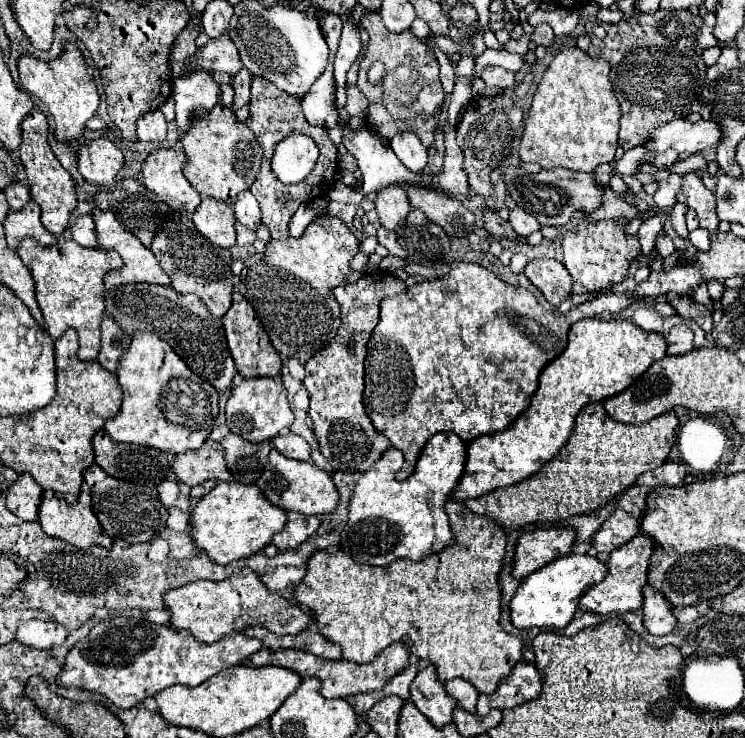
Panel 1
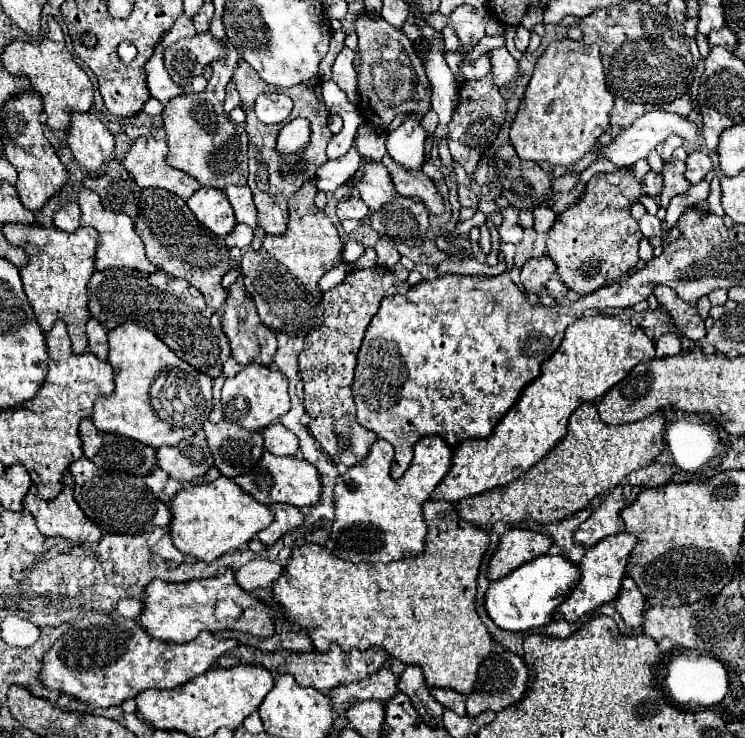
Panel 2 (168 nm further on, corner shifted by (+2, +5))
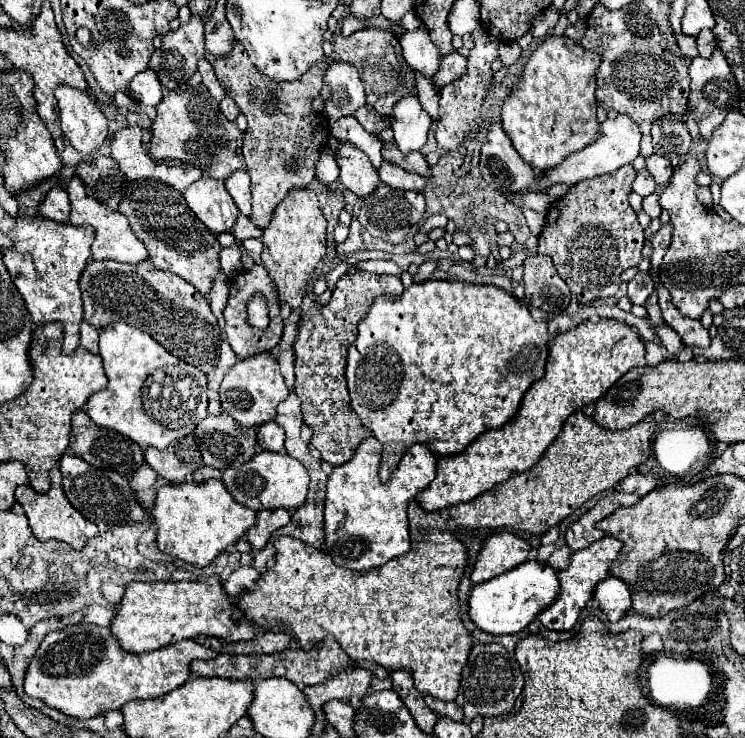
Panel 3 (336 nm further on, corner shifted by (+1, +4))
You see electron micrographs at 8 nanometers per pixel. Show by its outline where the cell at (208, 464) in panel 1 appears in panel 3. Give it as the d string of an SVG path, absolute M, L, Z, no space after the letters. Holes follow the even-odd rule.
M192 435L172 441L164 451L148 447L144 451L144 459L160 477L170 483L182 483L188 473L202 465L200 451L196 449L196 441Z

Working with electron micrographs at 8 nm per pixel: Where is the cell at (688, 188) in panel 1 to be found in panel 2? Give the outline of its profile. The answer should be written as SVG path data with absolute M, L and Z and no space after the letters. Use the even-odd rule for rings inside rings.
M667 160L665 168L663 168L663 178L665 178L665 186L663 186L663 192L661 192L661 206L667 208L669 206L669 200L673 196L679 196L683 192L687 192L691 188L691 182L685 178L685 162L679 162L679 160Z

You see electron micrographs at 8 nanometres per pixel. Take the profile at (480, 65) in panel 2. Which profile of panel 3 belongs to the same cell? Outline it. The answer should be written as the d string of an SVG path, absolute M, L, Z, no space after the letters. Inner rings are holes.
M450 53L440 59L440 67L434 73L432 83L436 87L444 87L452 83L456 77L460 77L464 73L464 67L466 67L466 57L462 57L460 53Z

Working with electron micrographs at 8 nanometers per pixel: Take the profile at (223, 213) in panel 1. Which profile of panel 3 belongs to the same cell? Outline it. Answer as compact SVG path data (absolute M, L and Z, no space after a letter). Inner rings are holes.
M208 175L200 177L184 191L184 199L188 207L194 211L194 215L214 235L230 231L240 215L222 179L214 179Z

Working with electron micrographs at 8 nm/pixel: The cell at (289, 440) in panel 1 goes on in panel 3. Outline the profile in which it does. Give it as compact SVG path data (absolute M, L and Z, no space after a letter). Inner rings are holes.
M268 421L258 427L256 443L266 451L284 453L284 429L280 425L276 425L274 421Z

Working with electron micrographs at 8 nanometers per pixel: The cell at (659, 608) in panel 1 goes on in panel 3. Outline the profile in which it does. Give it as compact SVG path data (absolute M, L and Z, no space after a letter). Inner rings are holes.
M606 577L596 585L594 601L606 613L608 621L618 621L630 609L630 591L620 579Z

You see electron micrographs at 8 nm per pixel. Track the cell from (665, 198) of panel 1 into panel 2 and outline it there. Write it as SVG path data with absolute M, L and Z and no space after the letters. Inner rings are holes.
M647 172L647 174L645 174L645 178L643 178L641 182L643 182L643 186L645 186L643 194L647 192L651 198L659 196L659 194L661 194L661 190L663 190L663 176L661 176L661 174Z

